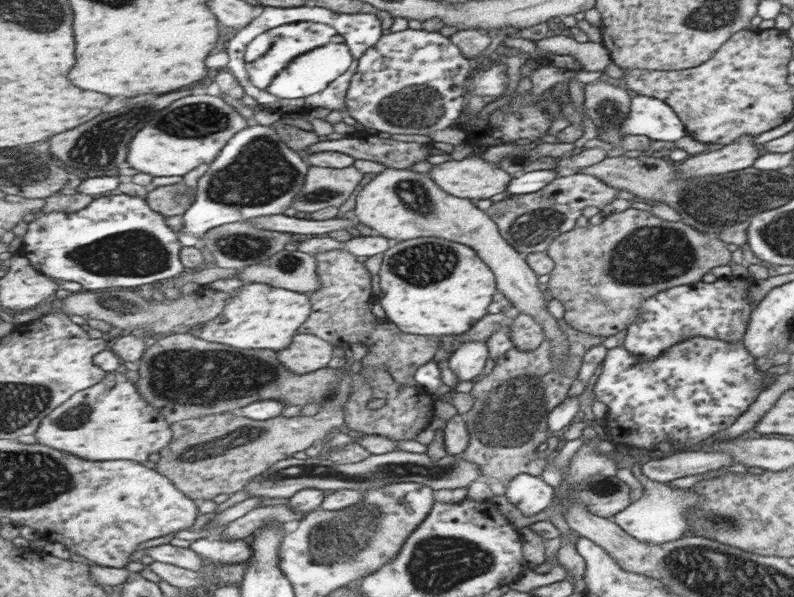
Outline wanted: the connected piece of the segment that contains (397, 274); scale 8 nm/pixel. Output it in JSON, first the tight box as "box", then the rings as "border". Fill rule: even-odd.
{"box":[377,237,496,338],"border":[[[435,237],[398,241],[383,253],[377,276],[381,292],[378,299],[380,313],[386,320],[393,321],[401,332],[429,338],[459,336],[468,332],[471,324],[475,325],[477,320],[485,317],[491,296],[495,294],[496,276],[476,252],[463,244]]]}

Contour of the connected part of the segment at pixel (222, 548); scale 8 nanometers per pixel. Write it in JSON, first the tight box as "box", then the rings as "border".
{"box":[190,537,253,565],"border":[[[249,537],[243,539],[200,538],[191,541],[190,547],[207,563],[225,565],[245,563],[253,556],[253,543]]]}

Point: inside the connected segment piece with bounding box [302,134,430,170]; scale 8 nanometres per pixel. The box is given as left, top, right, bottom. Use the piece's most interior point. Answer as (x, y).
(393, 154)

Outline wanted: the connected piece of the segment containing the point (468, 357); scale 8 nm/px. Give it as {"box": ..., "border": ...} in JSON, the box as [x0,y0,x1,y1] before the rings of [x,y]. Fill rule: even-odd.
{"box":[445,342,488,382],"border":[[[465,342],[451,353],[445,366],[458,378],[458,382],[471,381],[471,376],[479,374],[488,358],[486,342]]]}

